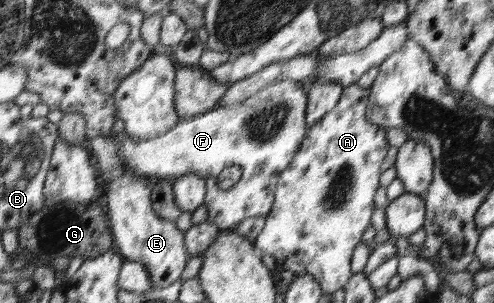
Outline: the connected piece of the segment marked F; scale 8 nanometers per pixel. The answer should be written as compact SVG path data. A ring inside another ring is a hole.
M285 79L265 85L259 92L247 100L241 101L241 104L233 104L229 108L210 109L201 116L191 118L191 120L183 120L167 135L161 135L155 139L137 141L137 138L131 137L126 131L119 134L111 133L110 135L113 140L119 142L119 158L123 160L125 168L135 170L141 176L151 177L155 175L164 179L179 178L182 175L192 173L203 177L207 182L207 198L204 199L203 204L209 210L207 221L217 226L219 230L226 230L226 228L232 227L245 218L265 217L272 210L274 206L273 194L276 194L275 186L279 186L279 176L291 166L296 152L300 151L304 137L308 133L307 105L308 93L304 83ZM233 165L243 169L241 180L227 190L218 188L217 177L225 168Z

